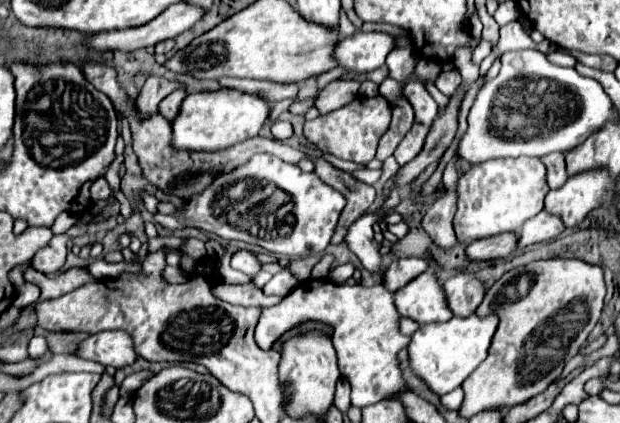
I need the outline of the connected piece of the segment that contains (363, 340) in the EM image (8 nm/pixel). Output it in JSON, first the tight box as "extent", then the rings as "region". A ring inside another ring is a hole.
{"extent":[255,279,409,407],"region":[[[309,279],[299,283],[279,305],[267,307],[255,329],[255,341],[261,349],[271,345],[289,329],[303,321],[323,321],[333,327],[333,345],[339,357],[339,371],[351,383],[351,403],[355,407],[373,405],[391,393],[405,391],[397,353],[409,345],[409,337],[399,331],[399,313],[393,305],[393,293],[383,285],[335,285],[327,279]]]}

